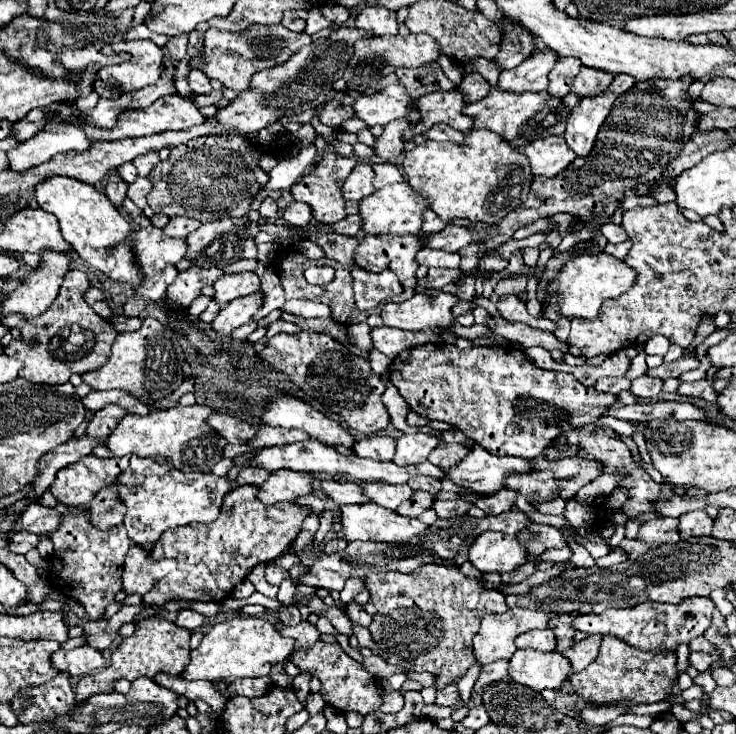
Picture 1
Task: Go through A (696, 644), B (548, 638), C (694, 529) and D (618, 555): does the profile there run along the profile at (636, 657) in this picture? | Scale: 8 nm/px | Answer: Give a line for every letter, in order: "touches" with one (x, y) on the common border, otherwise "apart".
A: apart
B: apart
C: apart
D: apart

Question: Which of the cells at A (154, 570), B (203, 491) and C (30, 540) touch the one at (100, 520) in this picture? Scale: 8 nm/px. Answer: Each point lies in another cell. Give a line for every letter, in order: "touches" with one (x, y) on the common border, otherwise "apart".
A: apart
B: touches (121, 501)
C: apart

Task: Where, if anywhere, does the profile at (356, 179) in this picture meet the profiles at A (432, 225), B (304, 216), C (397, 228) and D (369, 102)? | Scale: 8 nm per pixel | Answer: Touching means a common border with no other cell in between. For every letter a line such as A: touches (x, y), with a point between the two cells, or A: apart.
A: apart
B: apart
C: touches (366, 196)
D: apart

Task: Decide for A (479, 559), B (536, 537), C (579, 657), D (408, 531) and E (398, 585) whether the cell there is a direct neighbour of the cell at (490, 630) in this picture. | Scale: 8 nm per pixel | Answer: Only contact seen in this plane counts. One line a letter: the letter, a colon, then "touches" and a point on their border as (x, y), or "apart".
A: apart
B: apart
C: apart
D: apart
E: touches (479, 628)

